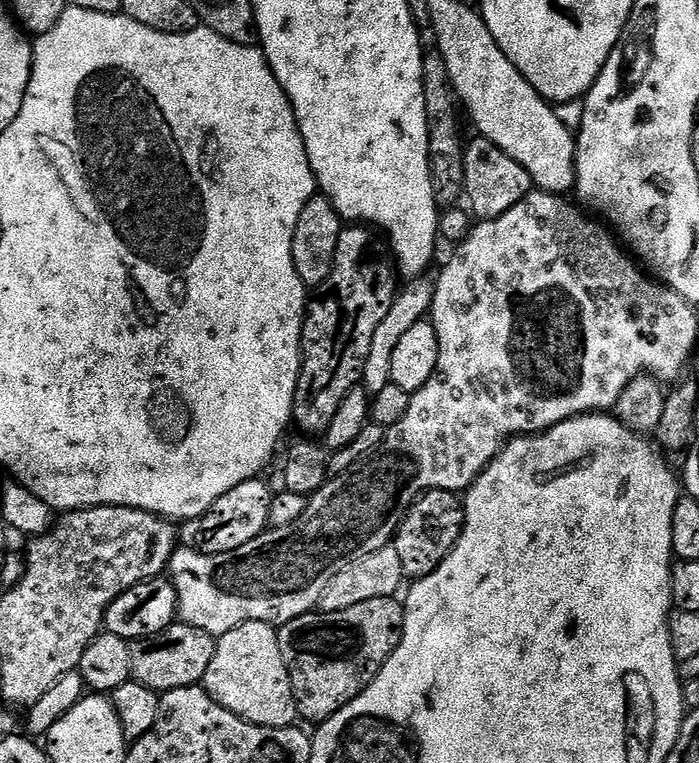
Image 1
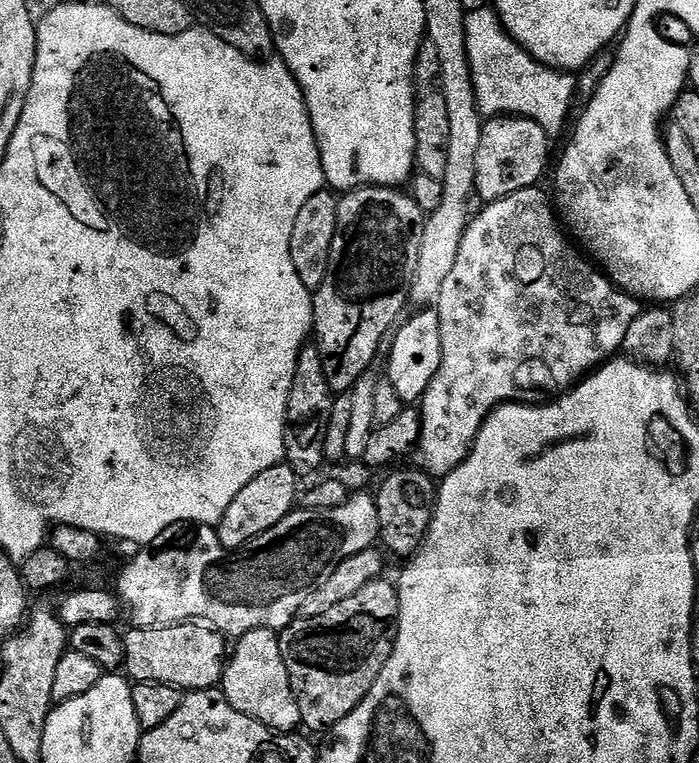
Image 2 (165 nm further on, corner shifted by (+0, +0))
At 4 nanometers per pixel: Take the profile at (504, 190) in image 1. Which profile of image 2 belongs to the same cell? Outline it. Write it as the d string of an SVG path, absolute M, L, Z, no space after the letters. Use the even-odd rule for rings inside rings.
M493 116L485 119L481 128L482 140L479 143L477 162L475 163L477 170L475 195L481 196L481 201L501 200L510 194L518 194L518 190L535 188L541 183L539 180L543 178L544 171L548 168L550 138L546 134L546 130L542 130L542 126L538 126L538 122L527 120L524 116Z

